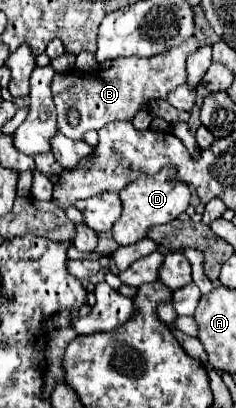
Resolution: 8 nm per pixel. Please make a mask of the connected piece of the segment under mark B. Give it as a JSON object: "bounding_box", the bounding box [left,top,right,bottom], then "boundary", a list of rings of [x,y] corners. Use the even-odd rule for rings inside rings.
{"bounding_box":[51,35,199,139],"boundary":[[[193,35],[191,39],[185,39],[181,45],[153,57],[119,57],[113,61],[109,69],[97,69],[89,73],[69,71],[69,73],[57,73],[51,91],[53,101],[57,107],[57,121],[59,131],[71,139],[81,139],[85,131],[97,129],[107,125],[109,121],[131,121],[137,111],[145,109],[145,105],[153,99],[165,99],[169,91],[185,83],[185,61],[191,53],[199,49],[199,41]],[[75,109],[79,113],[79,123],[75,127],[69,125],[67,113]]]}

